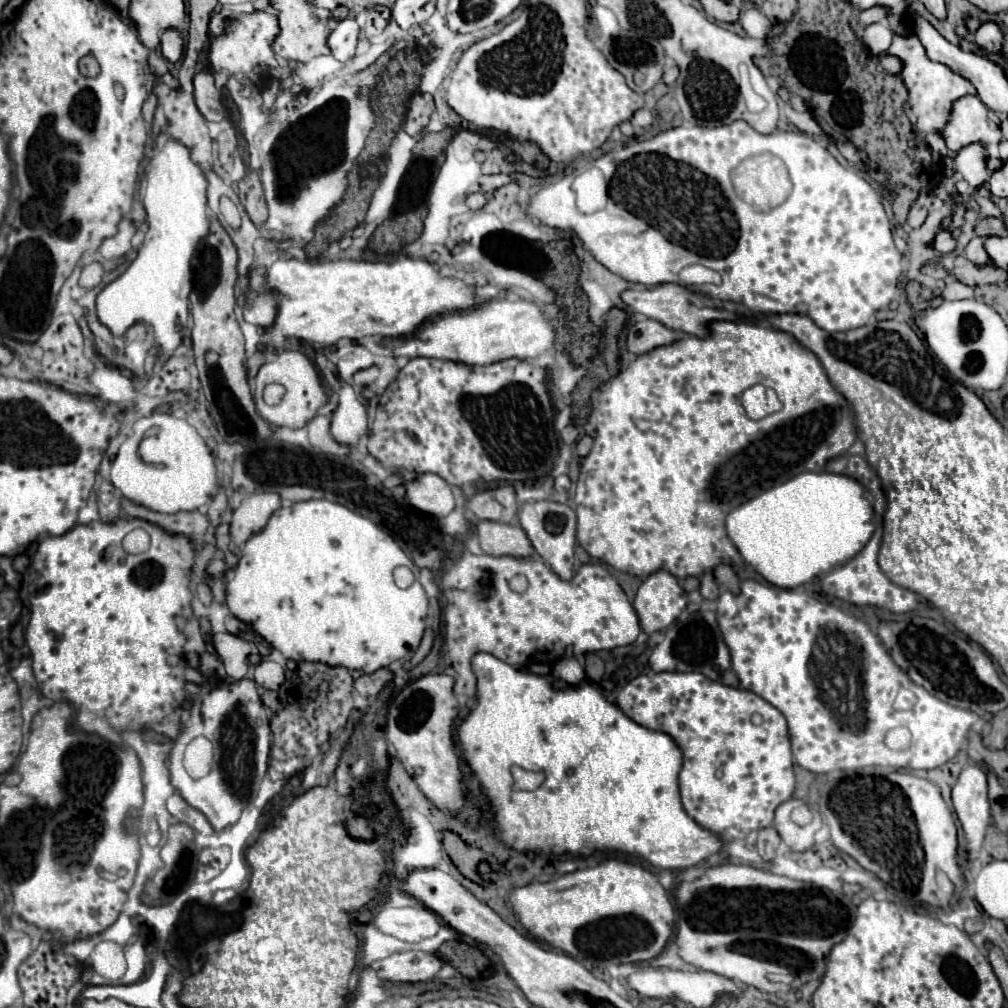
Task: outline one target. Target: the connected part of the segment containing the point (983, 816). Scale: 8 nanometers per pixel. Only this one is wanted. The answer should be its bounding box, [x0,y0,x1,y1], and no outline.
[952,762,990,860]

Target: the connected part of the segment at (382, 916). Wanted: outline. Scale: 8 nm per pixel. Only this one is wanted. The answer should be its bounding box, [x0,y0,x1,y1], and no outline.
[370,904,440,942]

